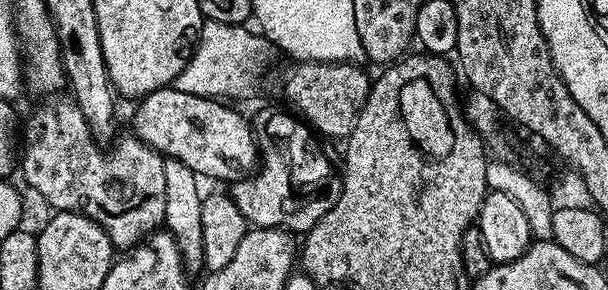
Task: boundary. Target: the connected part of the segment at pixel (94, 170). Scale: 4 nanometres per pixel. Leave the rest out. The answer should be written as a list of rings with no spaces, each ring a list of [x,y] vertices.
[[[56,93],[44,98],[43,103],[27,119],[21,131],[21,173],[23,179],[55,211],[78,211],[99,223],[117,249],[130,249],[142,243],[152,231],[164,226],[165,169],[164,156],[142,143],[133,133],[120,134],[106,149],[95,142],[89,125],[74,98],[67,93]]]

